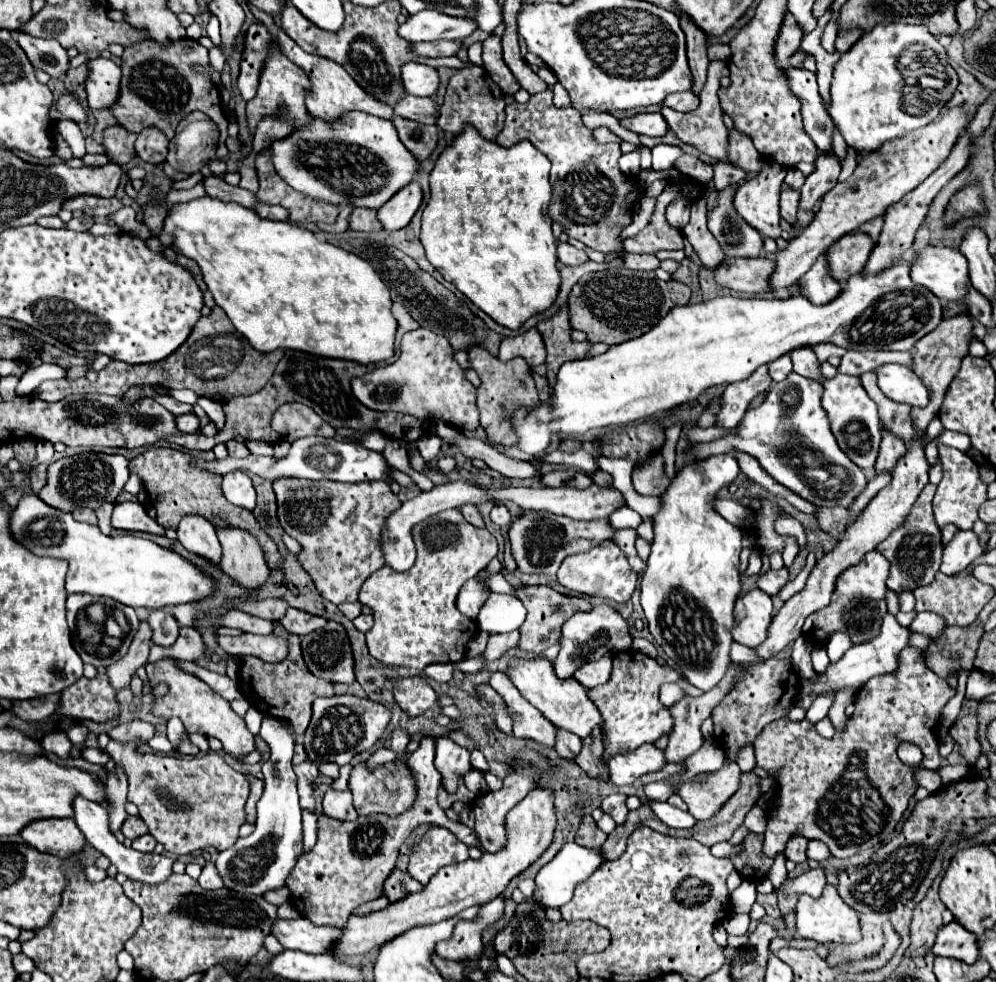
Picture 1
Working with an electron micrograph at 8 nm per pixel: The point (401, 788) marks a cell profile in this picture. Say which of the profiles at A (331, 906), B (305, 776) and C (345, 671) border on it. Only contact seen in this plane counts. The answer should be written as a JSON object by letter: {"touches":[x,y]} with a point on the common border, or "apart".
{"A":{"touches":[404,810]},"B":"apart","C":"apart"}

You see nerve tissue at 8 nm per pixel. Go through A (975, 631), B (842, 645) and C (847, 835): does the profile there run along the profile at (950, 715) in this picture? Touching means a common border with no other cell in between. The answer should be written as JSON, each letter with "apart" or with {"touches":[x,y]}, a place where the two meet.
{"A":{"touches":[961,667]},"B":"apart","C":{"touches":[944,706]}}

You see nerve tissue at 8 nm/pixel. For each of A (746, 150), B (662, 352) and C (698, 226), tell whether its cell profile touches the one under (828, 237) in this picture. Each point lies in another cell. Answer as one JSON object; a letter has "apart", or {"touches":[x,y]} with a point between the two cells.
{"A":"apart","B":{"touches":[785,298]},"C":"apart"}

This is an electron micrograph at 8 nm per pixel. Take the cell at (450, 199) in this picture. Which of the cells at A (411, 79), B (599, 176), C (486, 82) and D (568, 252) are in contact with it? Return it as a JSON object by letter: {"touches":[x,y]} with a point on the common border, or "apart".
{"A":"apart","B":{"touches":[549,169]},"C":{"touches":[476,129]},"D":{"touches":[556,252]}}

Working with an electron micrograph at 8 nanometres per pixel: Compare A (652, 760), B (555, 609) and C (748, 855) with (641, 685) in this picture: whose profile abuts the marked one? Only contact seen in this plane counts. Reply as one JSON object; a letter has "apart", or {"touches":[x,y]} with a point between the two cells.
{"A":{"touches":[630,750]},"B":"apart","C":"apart"}

